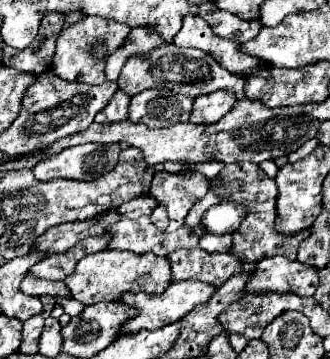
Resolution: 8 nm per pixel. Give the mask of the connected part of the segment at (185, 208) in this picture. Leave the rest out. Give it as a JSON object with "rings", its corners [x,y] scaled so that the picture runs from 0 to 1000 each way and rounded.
{"rings":[[[597,474],[585,479],[470,479],[458,513],[458,546],[506,579],[512,630],[500,646],[524,646],[555,630],[579,574],[627,540],[633,501]]]}

